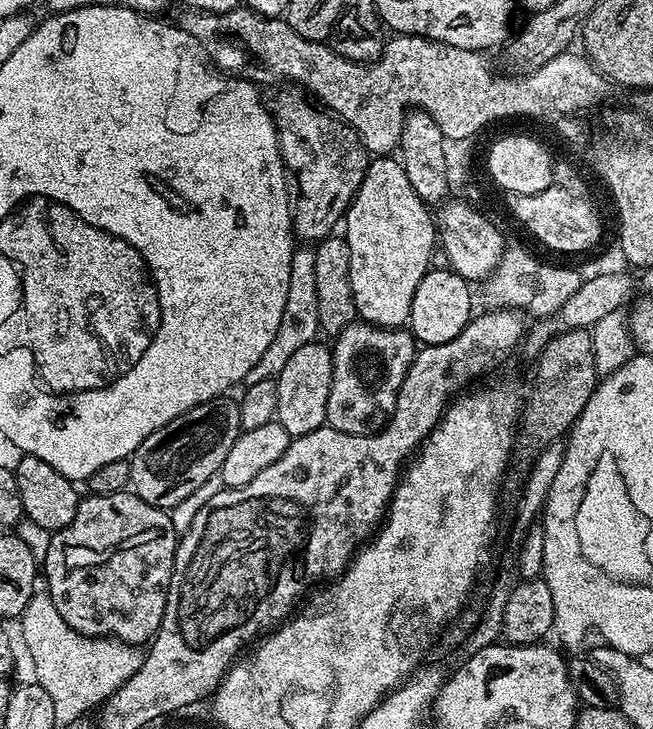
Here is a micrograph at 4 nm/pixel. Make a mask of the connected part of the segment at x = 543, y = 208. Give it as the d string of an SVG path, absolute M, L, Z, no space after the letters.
M558 187L538 194L507 193L508 212L537 240L552 252L584 252L600 240L600 216L584 196L569 194Z

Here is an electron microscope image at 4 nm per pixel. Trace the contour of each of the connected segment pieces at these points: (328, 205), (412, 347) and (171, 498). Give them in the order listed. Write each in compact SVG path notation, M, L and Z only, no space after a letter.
M284 86L276 96L276 105L271 105L270 111L276 121L276 133L280 143L280 153L284 159L284 167L288 169L294 181L295 197L292 210L292 231L304 242L319 242L333 231L332 228L341 223L356 196L358 186L362 186L362 178L368 169L370 153L358 134L345 124L339 116L332 115L323 107L317 106L299 87Z
M357 322L346 326L346 330L335 337L331 349L332 381L330 398L326 402L327 427L351 436L371 436L373 432L379 432L398 407L402 378L406 378L406 370L410 370L410 362L418 351L416 337L404 328L379 328L377 324Z
M231 395L216 396L210 402L186 410L186 414L154 430L150 438L133 450L129 466L131 491L150 502L150 506L171 510L182 498L190 498L202 482L219 473L241 431L240 405Z

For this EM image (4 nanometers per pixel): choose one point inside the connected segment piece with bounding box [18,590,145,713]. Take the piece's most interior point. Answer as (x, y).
(80, 672)

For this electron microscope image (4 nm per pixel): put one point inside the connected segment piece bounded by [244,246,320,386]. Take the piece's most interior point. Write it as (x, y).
(299, 326)

